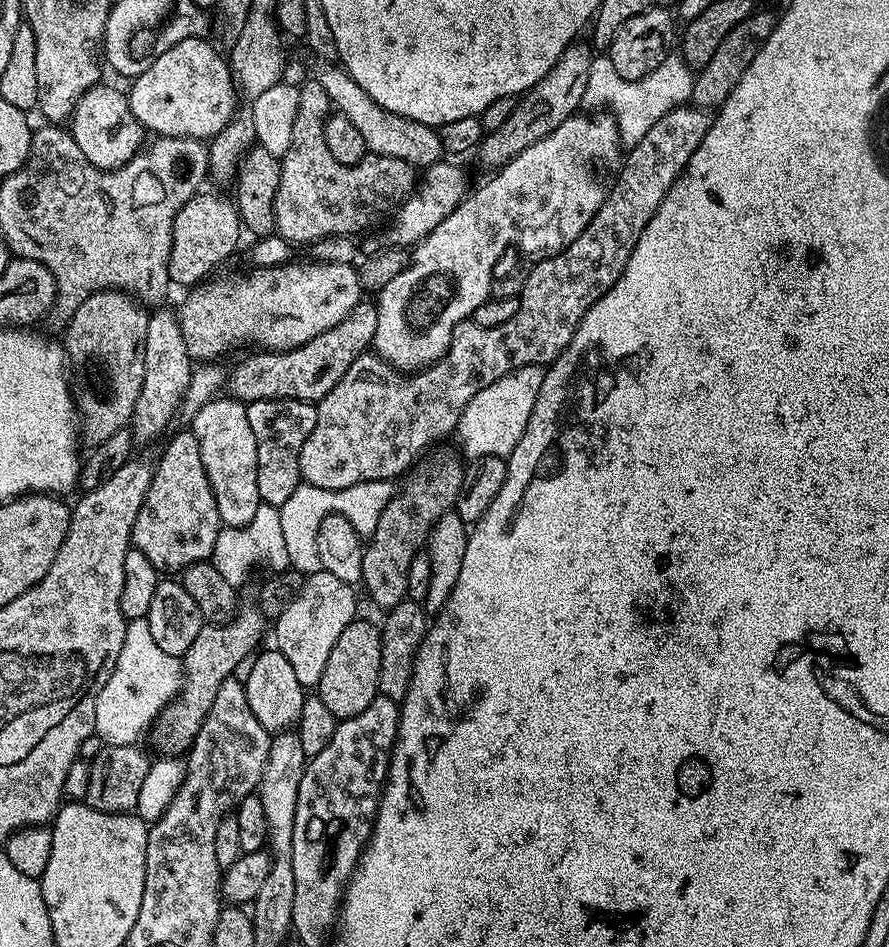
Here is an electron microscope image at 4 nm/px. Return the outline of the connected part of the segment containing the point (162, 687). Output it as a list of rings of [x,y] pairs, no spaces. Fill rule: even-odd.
[[[161,648],[142,652],[128,650],[117,658],[109,680],[97,694],[97,716],[95,735],[100,737],[103,745],[126,746],[136,744],[139,736],[149,731],[153,720],[160,715],[173,698],[180,695],[182,687],[182,660],[179,656],[166,654]]]

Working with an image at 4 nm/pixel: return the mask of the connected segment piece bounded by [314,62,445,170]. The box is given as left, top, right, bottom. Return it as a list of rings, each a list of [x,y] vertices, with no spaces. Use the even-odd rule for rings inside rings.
[[[328,62],[323,67],[320,73],[315,73],[315,80],[320,83],[322,90],[326,90],[333,109],[346,114],[350,123],[360,131],[371,155],[402,158],[402,162],[412,165],[417,170],[441,163],[445,151],[437,129],[378,106],[378,102],[374,102],[374,98],[370,98],[370,94],[366,94],[366,90],[362,90],[362,86],[358,86],[358,82],[354,82],[354,78],[350,78],[350,74],[342,66]]]

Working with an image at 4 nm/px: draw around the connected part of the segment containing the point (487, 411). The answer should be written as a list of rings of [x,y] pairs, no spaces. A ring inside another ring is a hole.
[[[527,364],[515,368],[513,372],[507,372],[505,376],[498,378],[498,382],[490,382],[486,390],[478,390],[478,394],[470,398],[455,431],[455,435],[460,436],[459,451],[468,460],[479,456],[506,458],[512,453],[526,430],[526,422],[530,422],[534,402],[538,402],[538,390],[542,390],[544,374],[545,369],[541,365]]]

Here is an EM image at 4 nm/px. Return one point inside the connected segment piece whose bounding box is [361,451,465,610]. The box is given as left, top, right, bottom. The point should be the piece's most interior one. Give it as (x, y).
(406, 521)

